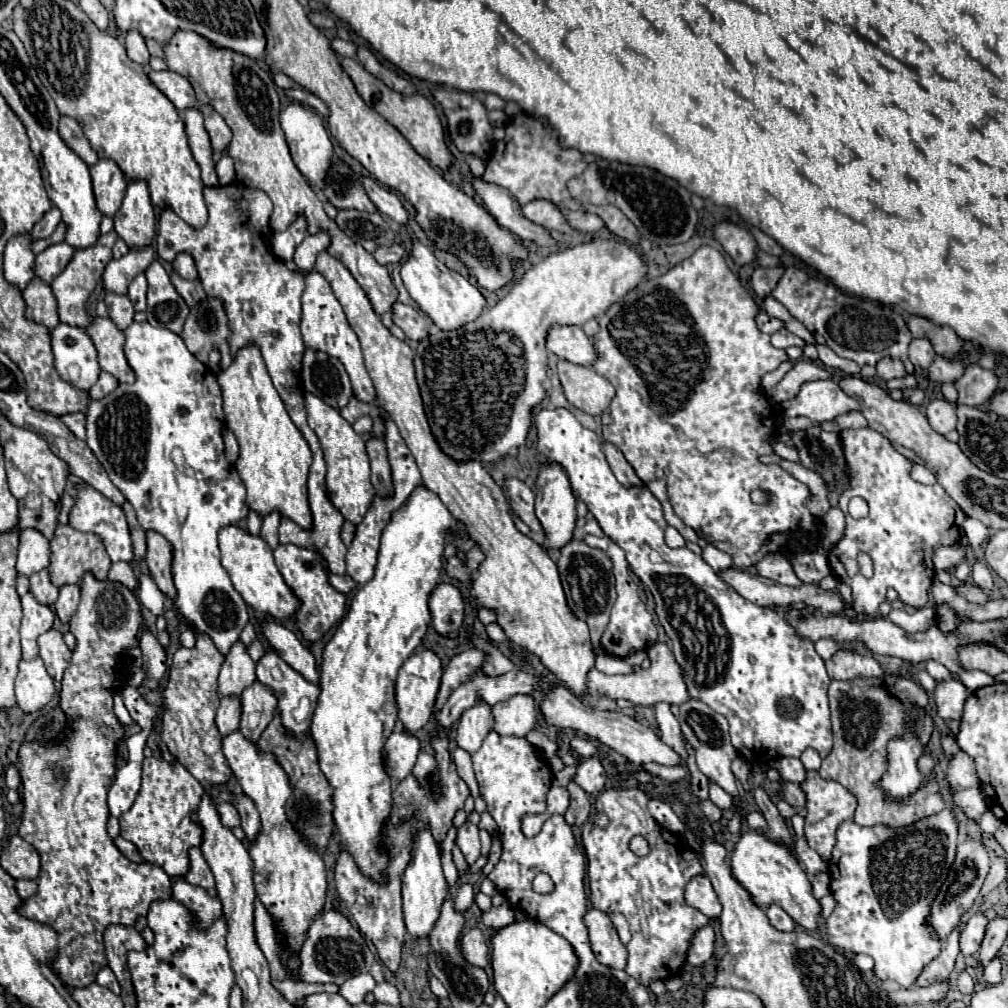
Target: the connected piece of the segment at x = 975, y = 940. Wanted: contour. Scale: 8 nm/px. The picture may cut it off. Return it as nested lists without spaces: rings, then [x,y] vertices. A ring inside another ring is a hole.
[[[977,911],[977,913],[973,913],[969,917],[965,929],[961,931],[961,939],[959,939],[963,955],[975,955],[979,951],[983,935],[985,935],[985,929],[987,929],[987,923],[989,921],[983,915],[983,911]]]

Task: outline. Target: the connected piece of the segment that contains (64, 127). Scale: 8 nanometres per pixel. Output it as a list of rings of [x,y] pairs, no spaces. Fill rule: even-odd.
[[[67,115],[59,117],[59,135],[69,145],[69,149],[75,151],[87,165],[97,163],[97,153],[89,147],[89,141],[85,139],[79,123],[73,117]]]

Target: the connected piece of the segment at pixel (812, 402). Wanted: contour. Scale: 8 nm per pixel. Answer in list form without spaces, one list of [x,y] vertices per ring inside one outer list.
[[[833,379],[805,383],[795,399],[783,403],[783,417],[803,415],[815,423],[831,421],[849,411],[859,411],[859,403],[857,399],[845,395]]]

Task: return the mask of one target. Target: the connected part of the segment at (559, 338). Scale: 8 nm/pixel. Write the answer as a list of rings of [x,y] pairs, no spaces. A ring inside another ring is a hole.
[[[551,327],[547,335],[547,349],[561,359],[591,367],[599,359],[593,337],[587,337],[581,327]]]

